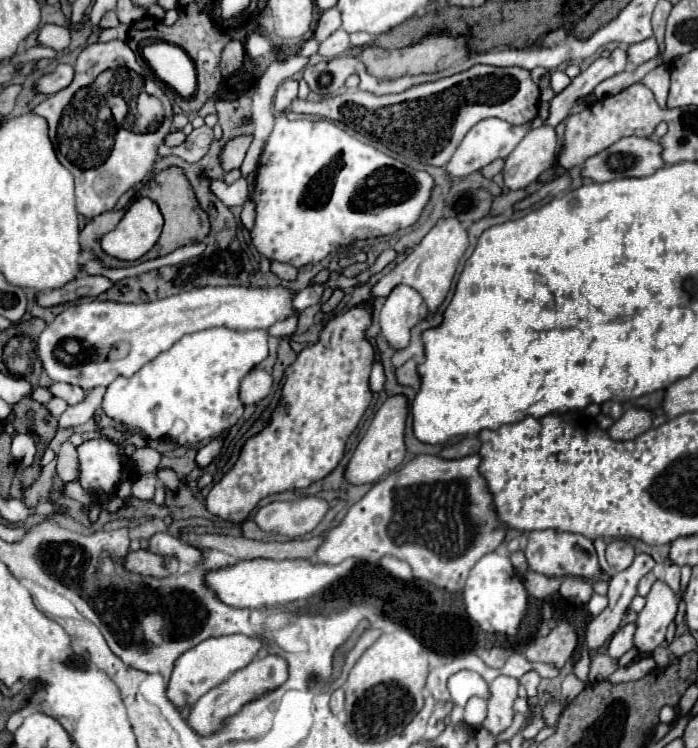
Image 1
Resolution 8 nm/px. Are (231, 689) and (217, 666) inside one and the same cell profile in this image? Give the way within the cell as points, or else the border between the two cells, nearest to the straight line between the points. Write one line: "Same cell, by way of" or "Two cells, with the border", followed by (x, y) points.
Two cells, with the border (191, 707), (206, 692), (219, 686), (222, 682), (226, 682), (234, 672), (248, 666), (252, 660), (257, 658), (257, 655), (262, 653)

